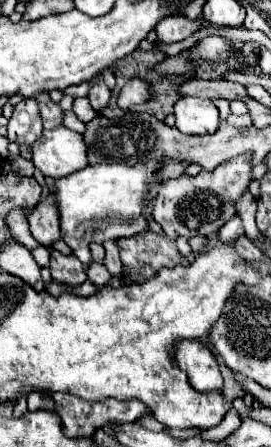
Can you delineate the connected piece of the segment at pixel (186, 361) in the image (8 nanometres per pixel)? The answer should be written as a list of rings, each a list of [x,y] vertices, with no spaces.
[[[197,340],[177,342],[177,364],[197,392],[221,392],[223,376],[211,350]]]

